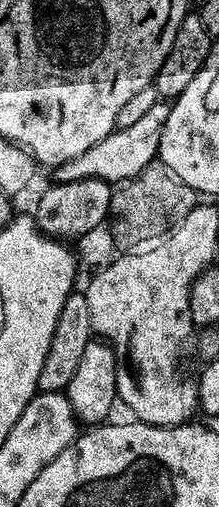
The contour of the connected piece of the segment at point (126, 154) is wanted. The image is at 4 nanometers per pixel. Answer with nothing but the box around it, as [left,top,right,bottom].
[54,102,170,186]

